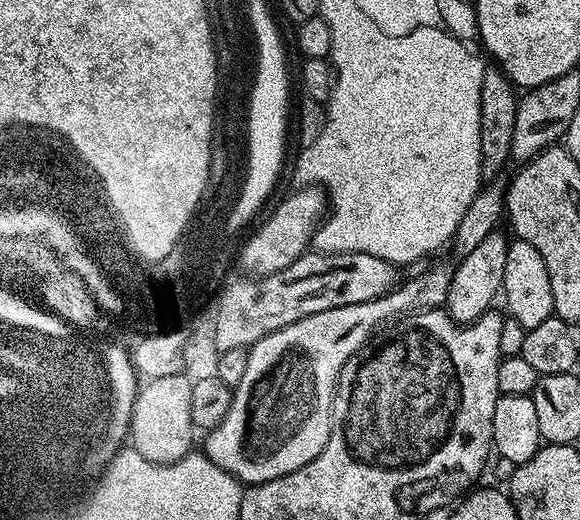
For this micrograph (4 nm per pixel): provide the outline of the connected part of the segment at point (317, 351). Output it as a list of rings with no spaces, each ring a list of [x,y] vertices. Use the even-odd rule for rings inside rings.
[[[428,267],[419,278],[406,279],[390,293],[369,303],[353,303],[345,307],[333,307],[329,311],[317,311],[317,315],[297,319],[297,323],[289,323],[289,327],[281,327],[281,331],[273,331],[262,337],[247,349],[245,371],[233,386],[229,411],[225,411],[225,419],[221,419],[218,427],[206,434],[207,442],[201,446],[202,452],[210,461],[217,463],[217,467],[232,473],[244,486],[260,485],[269,479],[289,475],[305,467],[305,463],[317,459],[329,439],[331,400],[335,397],[340,372],[346,366],[343,364],[350,357],[358,358],[358,353],[370,343],[371,336],[378,329],[385,328],[390,321],[406,313],[416,315],[442,310],[449,299],[451,275],[450,268]]]

